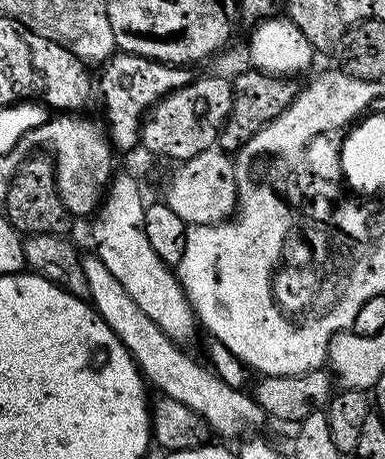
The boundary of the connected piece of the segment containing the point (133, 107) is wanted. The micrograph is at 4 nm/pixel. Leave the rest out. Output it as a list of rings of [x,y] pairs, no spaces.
[[[114,53],[104,60],[101,71],[101,103],[105,106],[105,119],[110,144],[118,152],[129,151],[141,141],[141,124],[147,112],[164,95],[192,83],[195,75],[185,65],[160,63],[142,55]]]

